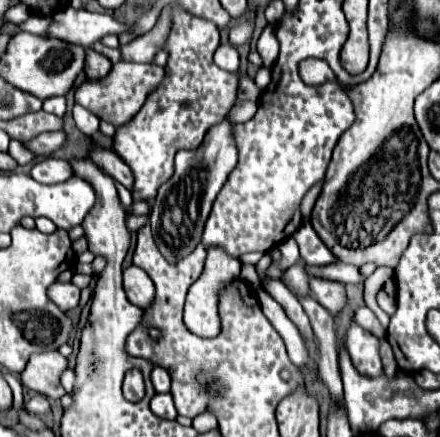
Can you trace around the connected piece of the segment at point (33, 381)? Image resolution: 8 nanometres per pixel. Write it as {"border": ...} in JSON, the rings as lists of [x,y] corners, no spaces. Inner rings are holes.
{"border":[[[42,351],[34,353],[28,359],[26,369],[20,373],[22,385],[28,389],[60,399],[66,391],[60,387],[60,373],[66,369],[66,357],[62,357],[58,351]]]}

